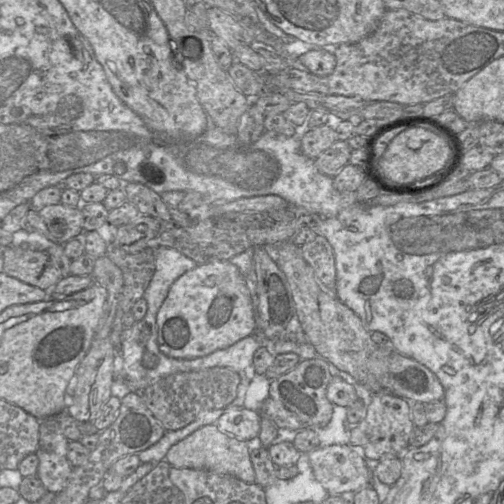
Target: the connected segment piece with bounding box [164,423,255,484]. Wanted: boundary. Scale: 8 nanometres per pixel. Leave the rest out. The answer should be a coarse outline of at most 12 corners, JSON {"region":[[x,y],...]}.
{"region":[[203,426],[169,448],[171,467],[255,483],[249,446]]}

